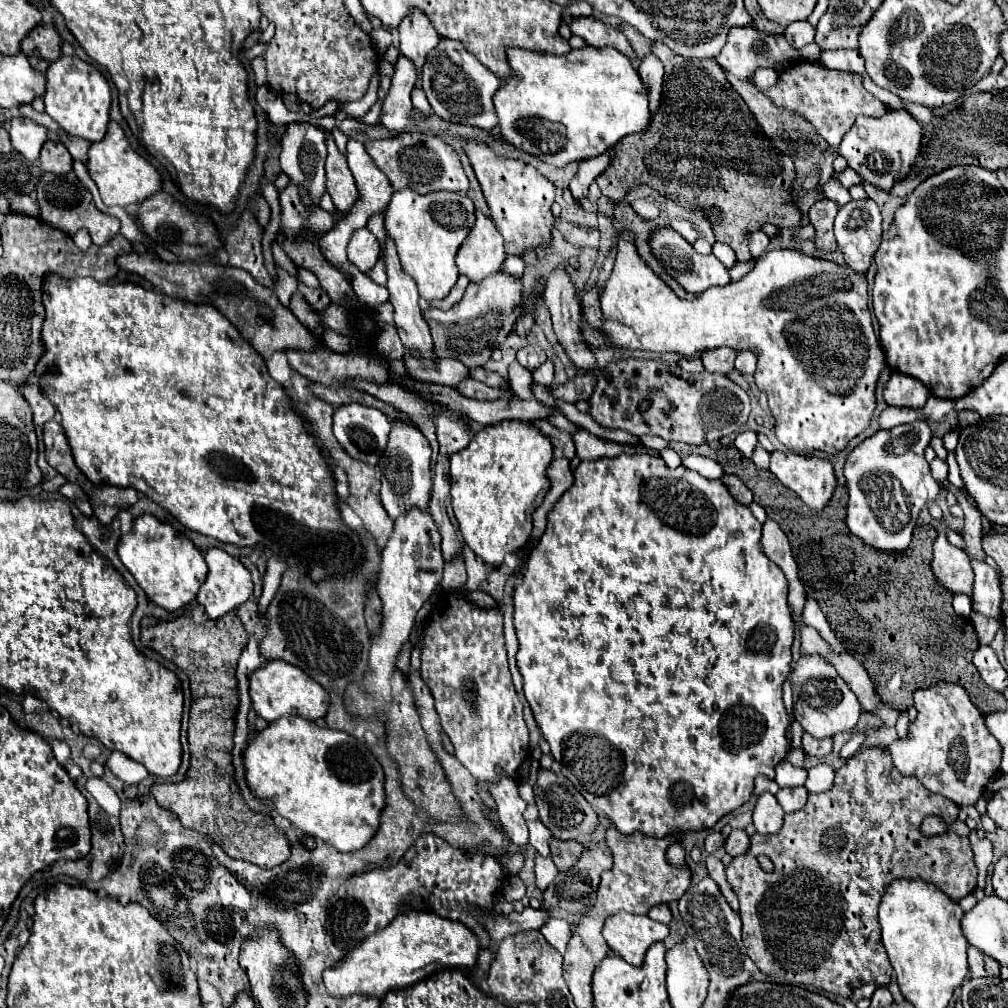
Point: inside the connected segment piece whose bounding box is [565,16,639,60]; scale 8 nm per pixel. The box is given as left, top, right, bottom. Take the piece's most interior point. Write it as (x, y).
(598, 34)

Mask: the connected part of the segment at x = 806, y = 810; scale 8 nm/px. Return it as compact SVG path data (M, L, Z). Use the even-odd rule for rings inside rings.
M873 746L851 756L835 772L831 790L809 794L801 810L785 814L785 824L777 834L753 834L749 852L733 858L727 866L727 880L739 896L743 942L757 968L765 974L785 976L787 980L811 984L839 996L849 996L857 986L869 982L887 986L893 968L885 954L885 946L881 946L877 906L889 882L895 878L933 882L955 902L977 888L977 868L969 838L953 830L931 838L919 832L921 820L931 814L941 816L945 824L953 824L959 806L941 794L925 790L917 778L899 774L889 750ZM759 854L765 854L773 862L773 872L761 870L757 862Z

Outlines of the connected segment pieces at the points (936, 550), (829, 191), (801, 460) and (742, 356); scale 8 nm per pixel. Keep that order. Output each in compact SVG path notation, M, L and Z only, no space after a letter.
M939 534L933 544L933 574L941 586L953 594L971 594L973 586L973 568L967 554L953 546L945 534Z
M829 180L829 182L827 182L827 184L823 184L821 188L823 188L825 196L827 196L827 198L831 198L831 200L835 200L839 206L843 206L843 204L847 204L847 202L851 200L849 190L847 190L845 186L841 186L839 182L835 182L835 180Z
M775 450L771 454L769 470L813 510L823 510L837 486L831 462L815 456L797 456L793 452Z
M739 352L737 354L737 360L735 360L735 368L741 372L741 374L753 374L755 372L755 364L757 364L757 358L753 352Z

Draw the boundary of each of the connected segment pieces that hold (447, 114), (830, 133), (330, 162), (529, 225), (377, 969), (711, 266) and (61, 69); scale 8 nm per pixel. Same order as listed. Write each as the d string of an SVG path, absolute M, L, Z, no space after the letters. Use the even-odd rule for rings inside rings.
M441 38L441 42L429 54L427 64L423 66L421 82L427 100L439 118L455 124L479 126L485 130L491 130L499 124L493 108L493 94L499 90L501 80L489 68L485 68L473 54L469 54L461 42Z
M797 60L797 62L793 62L793 66L789 66L789 70L781 70L777 84L773 88L765 90L763 94L777 108L801 114L807 122L813 124L817 134L821 138L825 138L831 146L841 144L843 136L851 130L851 126L859 114L879 118L887 112L887 106L863 88L859 74L827 70L813 60Z
M327 138L329 156L325 162L327 170L327 192L333 198L333 204L341 212L349 212L351 206L357 202L359 192L353 180L353 174L347 166L347 158L337 150L333 138Z
M463 142L463 148L483 188L483 196L491 208L491 218L505 238L507 254L525 254L529 248L537 248L539 244L549 242L553 230L551 204L555 202L555 186L531 164L495 156L489 146Z
M433 912L399 914L389 926L373 932L359 948L349 950L339 966L323 972L325 988L333 996L351 996L363 992L365 996L383 998L395 988L413 986L441 968L473 968L479 954L479 942L473 932L461 922L453 922Z
M661 228L657 232L653 232L651 236L651 248L653 248L653 254L659 256L663 268L689 292L689 294L701 294L705 292L707 288L711 286L725 286L729 284L729 270L713 256L701 256L693 250L693 246L683 240L673 228Z
M61 56L59 60L51 62L47 70L47 92L43 100L45 112L57 120L67 134L85 138L89 142L103 140L109 124L111 88L107 78L93 64L87 64L77 56Z

